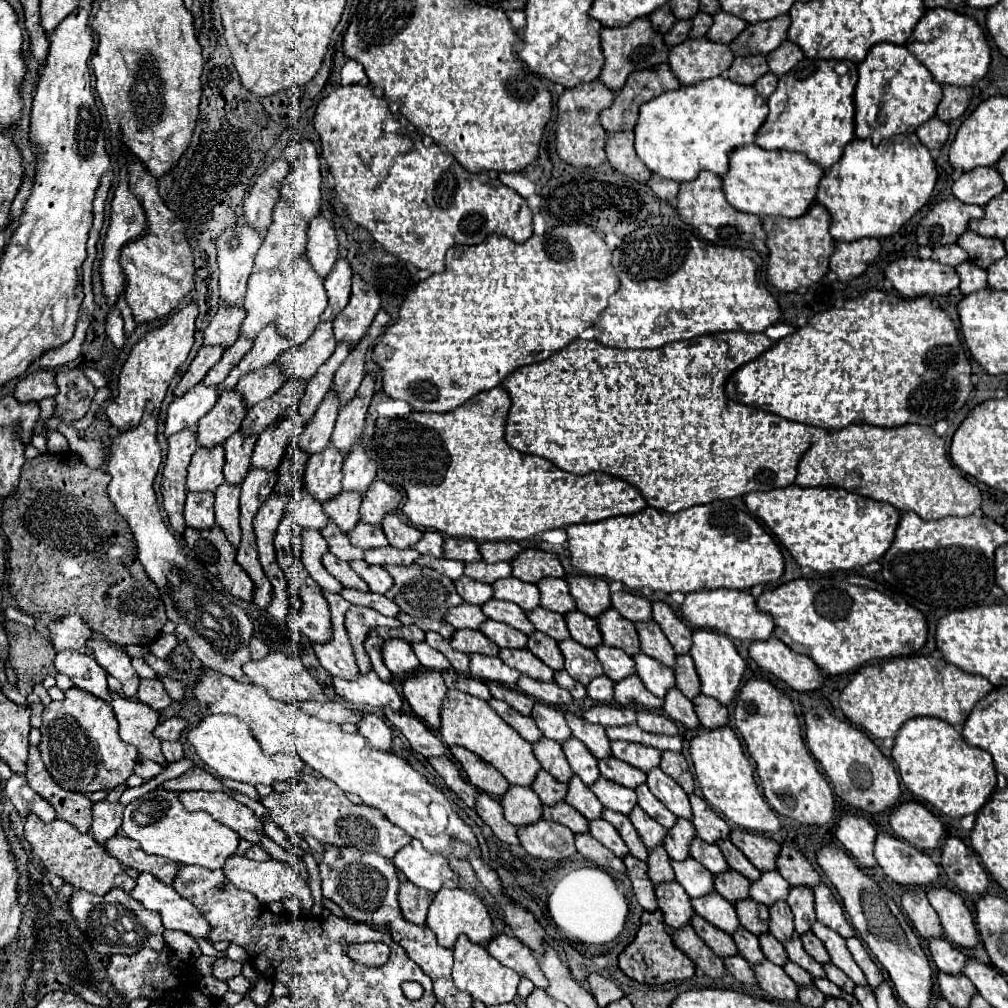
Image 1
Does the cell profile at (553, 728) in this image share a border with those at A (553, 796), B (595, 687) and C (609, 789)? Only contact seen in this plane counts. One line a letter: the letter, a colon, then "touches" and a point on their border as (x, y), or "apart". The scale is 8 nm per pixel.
A: apart
B: apart
C: apart

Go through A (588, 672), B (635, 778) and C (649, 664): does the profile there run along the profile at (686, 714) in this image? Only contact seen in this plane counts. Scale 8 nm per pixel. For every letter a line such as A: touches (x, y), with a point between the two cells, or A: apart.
A: apart
B: apart
C: touches (668, 691)

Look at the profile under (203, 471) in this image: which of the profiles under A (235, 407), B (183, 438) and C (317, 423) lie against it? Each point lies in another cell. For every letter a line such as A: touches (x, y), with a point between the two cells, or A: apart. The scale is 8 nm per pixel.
A: touches (209, 448)
B: touches (187, 469)
C: apart

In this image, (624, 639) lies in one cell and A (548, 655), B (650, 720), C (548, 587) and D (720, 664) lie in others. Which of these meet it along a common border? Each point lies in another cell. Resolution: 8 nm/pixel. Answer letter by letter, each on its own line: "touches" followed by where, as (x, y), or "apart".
A: apart
B: apart
C: apart
D: apart

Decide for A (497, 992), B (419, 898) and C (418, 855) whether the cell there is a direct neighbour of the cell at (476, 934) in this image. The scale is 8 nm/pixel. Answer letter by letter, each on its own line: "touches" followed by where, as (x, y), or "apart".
A: touches (469, 939)
B: touches (427, 908)
C: touches (442, 887)

